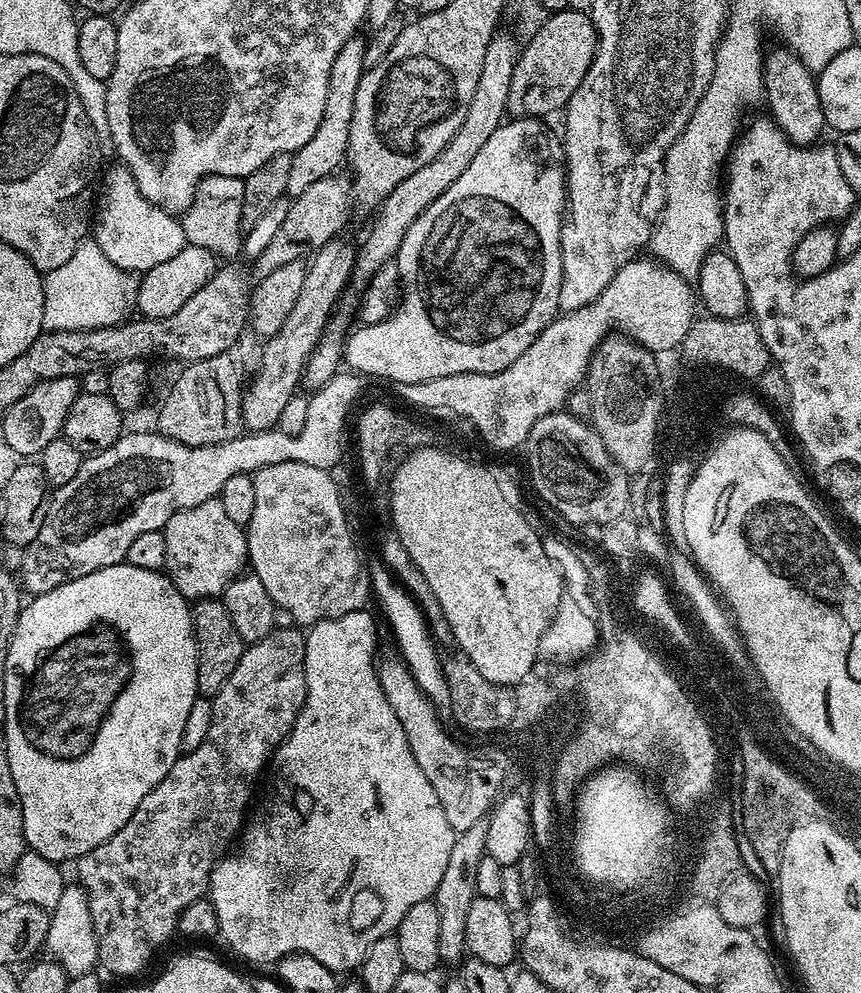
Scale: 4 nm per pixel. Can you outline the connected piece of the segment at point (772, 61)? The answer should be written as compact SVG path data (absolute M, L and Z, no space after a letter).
M779 46L762 60L762 96L768 100L771 119L790 138L790 142L812 146L826 125L822 114L822 98L818 98L816 76L786 46Z

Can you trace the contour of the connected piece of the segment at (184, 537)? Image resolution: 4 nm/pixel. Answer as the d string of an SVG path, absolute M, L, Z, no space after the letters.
M219 498L198 502L190 510L178 510L162 529L166 538L163 571L189 602L219 597L245 571L248 564L248 533L226 515Z

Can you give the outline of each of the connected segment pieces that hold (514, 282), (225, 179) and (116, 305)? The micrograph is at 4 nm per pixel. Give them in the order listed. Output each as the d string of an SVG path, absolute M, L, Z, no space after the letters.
M512 118L500 125L486 146L478 150L474 162L466 166L466 171L458 177L458 182L446 190L428 209L421 214L406 230L406 238L402 238L402 246L396 251L394 262L400 271L402 299L392 315L377 324L364 324L353 331L344 342L343 363L351 371L365 377L377 376L380 380L393 380L396 386L410 382L426 382L430 378L446 378L450 374L494 374L498 370L506 370L514 358L546 330L550 321L555 320L560 312L558 290L562 286L562 250L560 235L566 215L566 165L564 163L564 146L559 135L556 136L547 128L540 118Z
M206 176L200 181L196 188L196 193L192 199L192 205L182 213L182 223L184 225L184 238L187 243L194 246L202 246L202 250L210 250L213 256L223 258L223 256L236 256L240 252L240 247L244 244L246 230L242 226L242 190L244 181L239 176Z
M85 239L58 270L43 273L44 309L42 326L45 332L98 330L123 324L133 315L140 281L133 273L122 270L102 254L95 239Z

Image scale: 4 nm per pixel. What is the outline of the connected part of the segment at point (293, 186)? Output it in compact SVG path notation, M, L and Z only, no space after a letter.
M357 34L342 46L338 58L334 58L334 66L330 66L330 86L326 86L326 110L322 110L322 122L318 122L318 130L314 130L314 138L306 142L298 151L291 153L290 182L287 195L289 197L302 194L318 178L339 173L348 158L350 146L350 118L354 118L354 94L358 94L358 82L366 71L364 55L368 49L365 37Z

